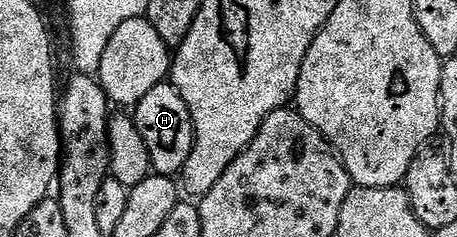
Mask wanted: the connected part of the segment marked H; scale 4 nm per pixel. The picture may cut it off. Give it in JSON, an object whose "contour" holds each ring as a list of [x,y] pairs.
{"contour":[[[164,82],[153,86],[153,90],[135,105],[133,119],[151,155],[152,169],[160,176],[178,177],[195,145],[195,127],[189,106],[185,106],[185,98],[181,98],[175,85]]]}

